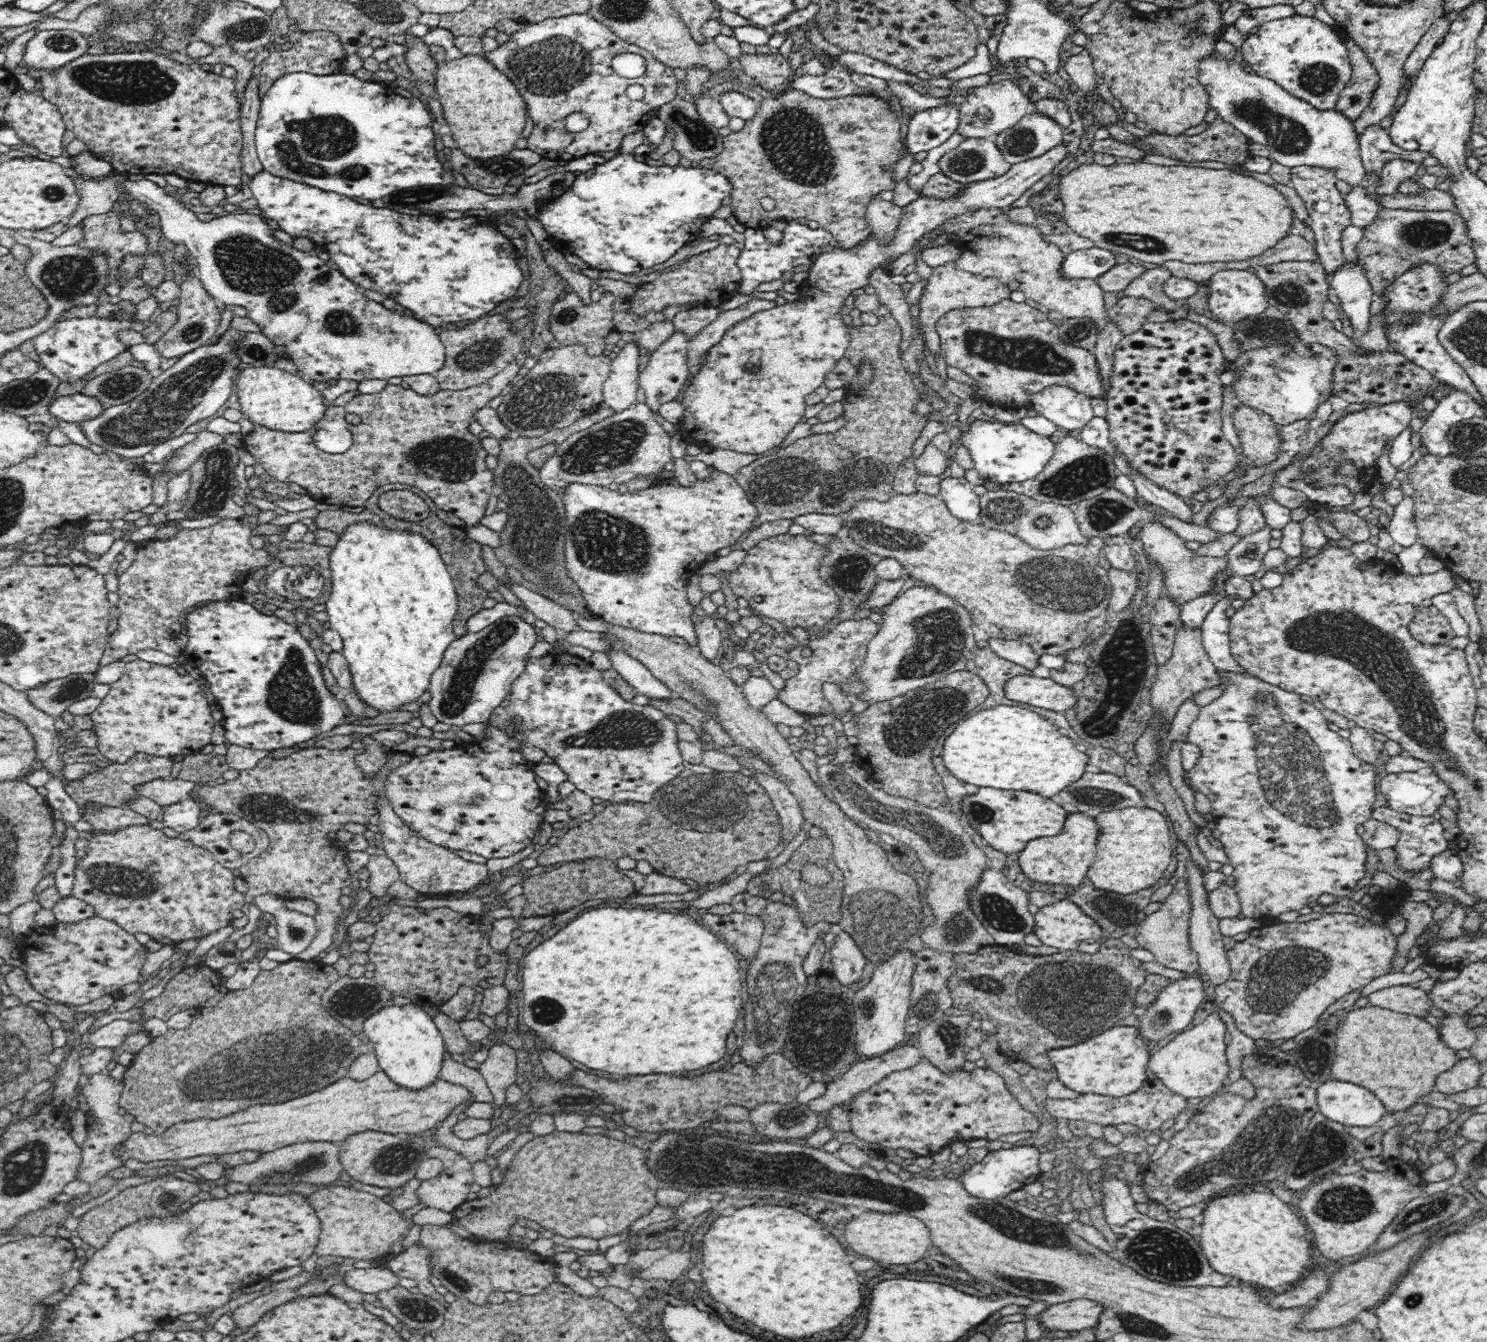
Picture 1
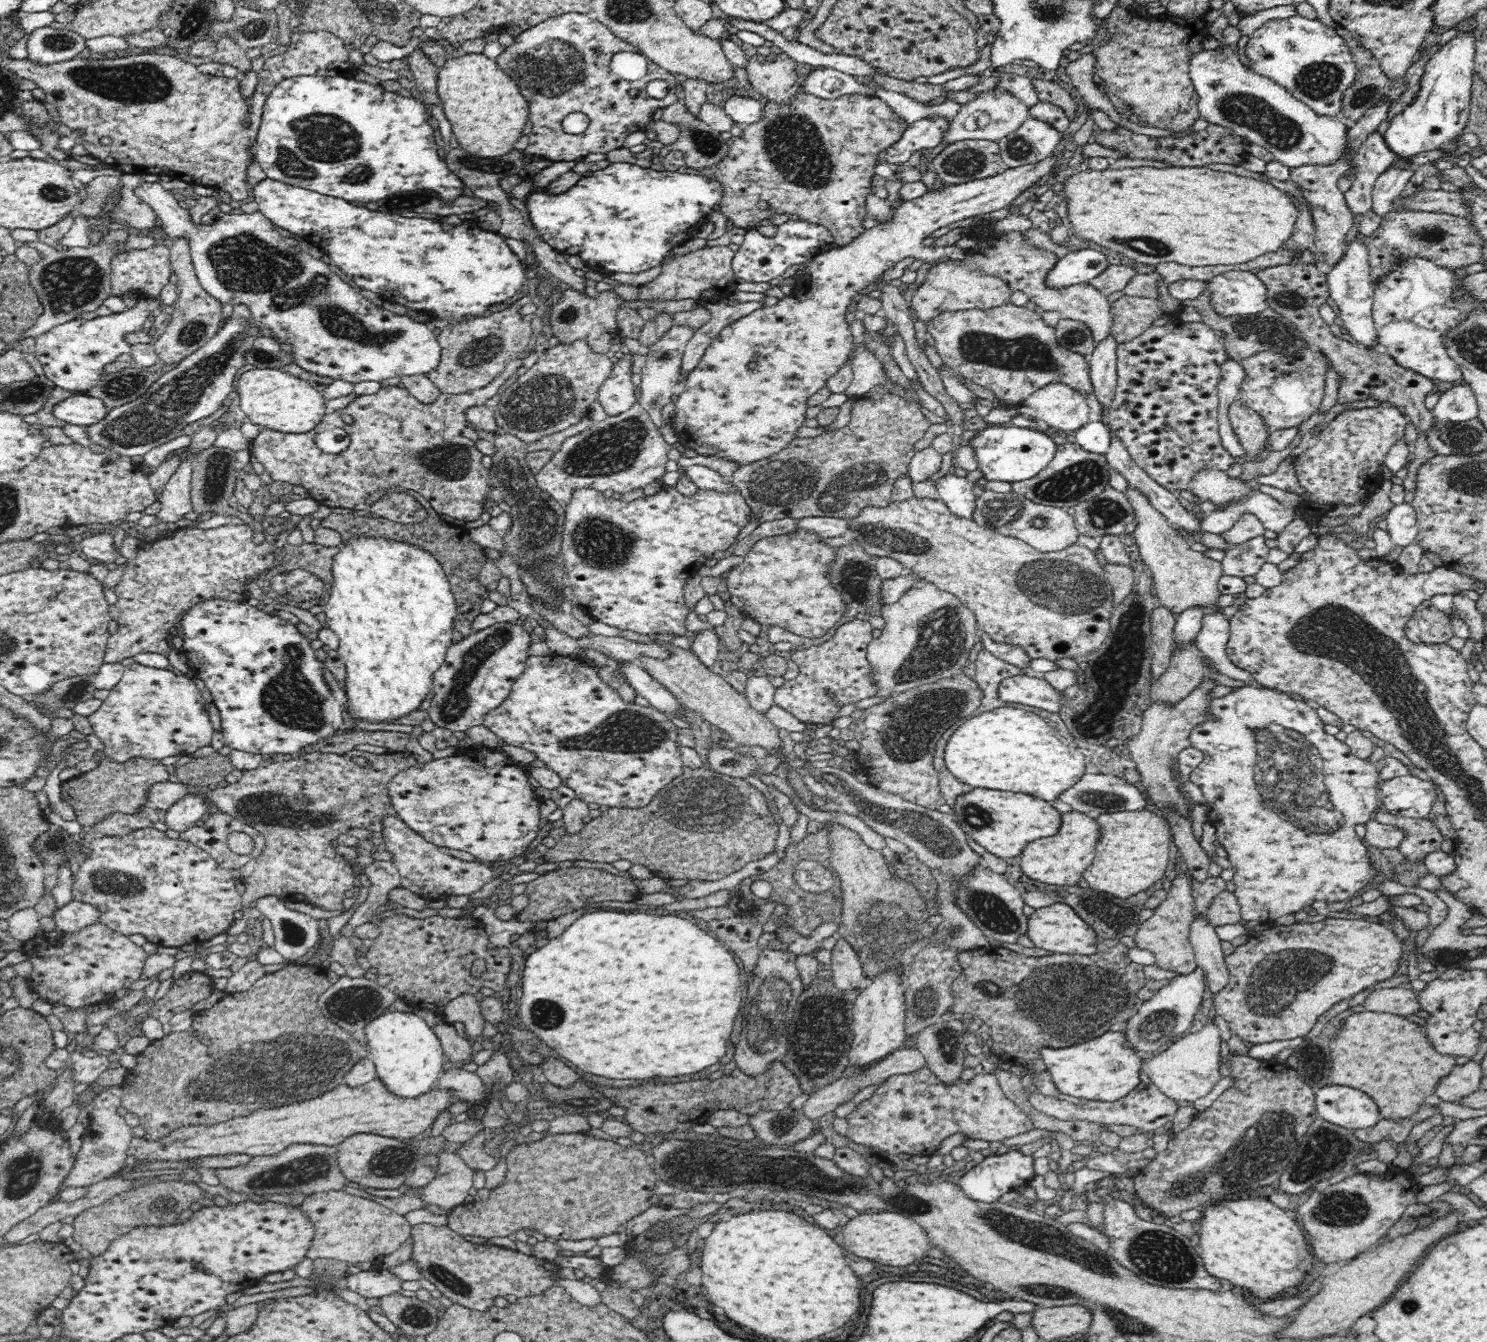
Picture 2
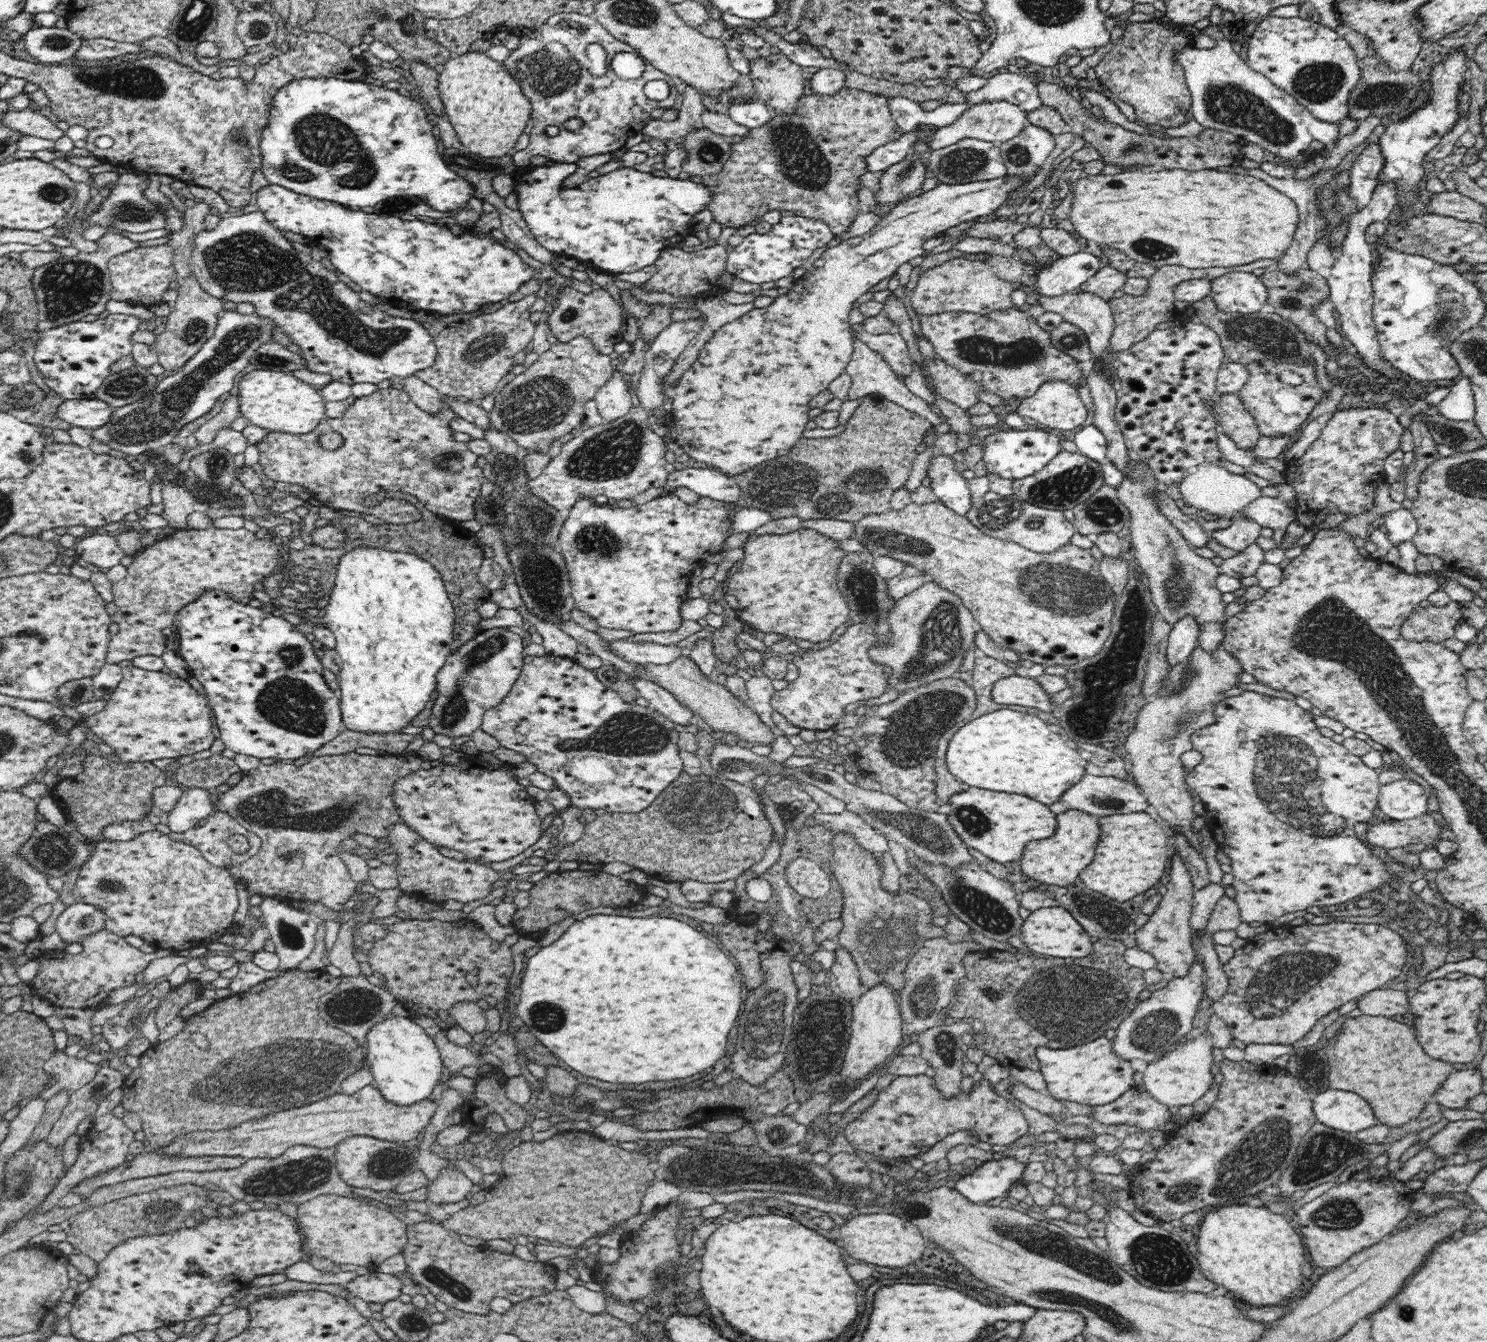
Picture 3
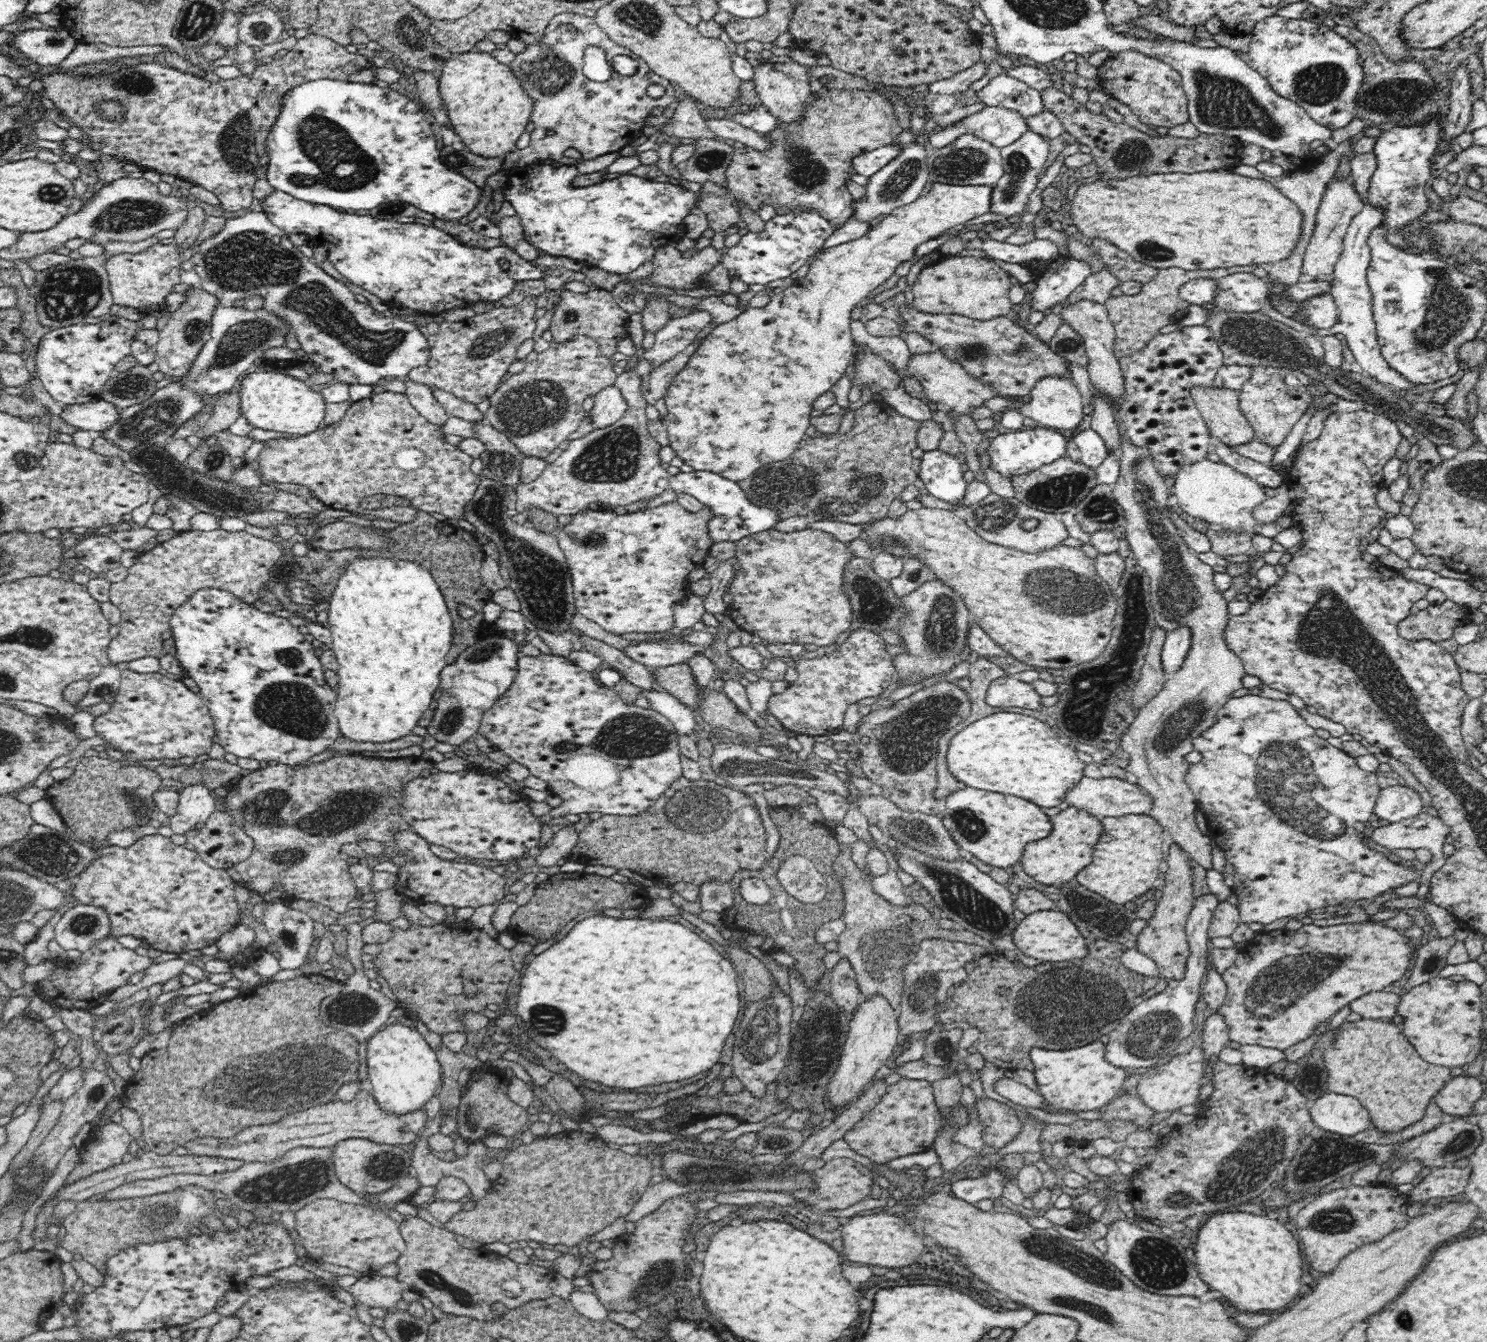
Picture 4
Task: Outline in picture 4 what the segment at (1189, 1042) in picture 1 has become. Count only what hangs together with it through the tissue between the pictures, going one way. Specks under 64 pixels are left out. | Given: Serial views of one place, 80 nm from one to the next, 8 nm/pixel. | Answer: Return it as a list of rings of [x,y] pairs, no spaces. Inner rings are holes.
[[[1197,1043],[1189,1053],[1172,1057],[1172,1060],[1164,1066],[1159,1065],[1145,1071],[1141,1071],[1141,1078],[1136,1086],[1136,1096],[1141,1102],[1155,1112],[1171,1111],[1178,1113],[1182,1107],[1195,1105],[1198,1099],[1201,1085],[1208,1081],[1204,1078],[1204,1055],[1202,1047]]]

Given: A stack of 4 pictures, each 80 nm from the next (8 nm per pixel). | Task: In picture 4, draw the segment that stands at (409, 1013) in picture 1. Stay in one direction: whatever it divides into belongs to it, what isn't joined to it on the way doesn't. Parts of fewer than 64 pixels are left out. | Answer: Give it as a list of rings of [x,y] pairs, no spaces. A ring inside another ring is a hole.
[[[392,1024],[373,1034],[367,1041],[366,1065],[368,1089],[386,1115],[405,1115],[424,1106],[434,1097],[441,1083],[441,1065],[437,1054],[418,1031]]]

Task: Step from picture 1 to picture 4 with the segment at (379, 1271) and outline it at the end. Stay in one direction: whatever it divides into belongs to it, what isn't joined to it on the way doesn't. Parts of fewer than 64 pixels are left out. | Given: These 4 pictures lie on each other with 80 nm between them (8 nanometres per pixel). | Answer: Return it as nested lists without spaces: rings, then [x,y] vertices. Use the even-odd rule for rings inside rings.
[[[373,1273],[359,1278],[349,1288],[349,1292],[366,1309],[382,1308],[386,1312],[390,1312],[402,1299],[402,1292],[406,1289],[407,1287],[395,1277]]]

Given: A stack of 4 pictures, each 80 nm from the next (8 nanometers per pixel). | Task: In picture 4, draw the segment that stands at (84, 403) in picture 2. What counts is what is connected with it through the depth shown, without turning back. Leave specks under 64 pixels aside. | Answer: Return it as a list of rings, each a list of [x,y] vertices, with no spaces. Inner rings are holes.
[[[98,398],[86,404],[66,405],[61,417],[80,430],[92,431],[98,435],[113,427],[120,413],[120,409],[115,404]]]

